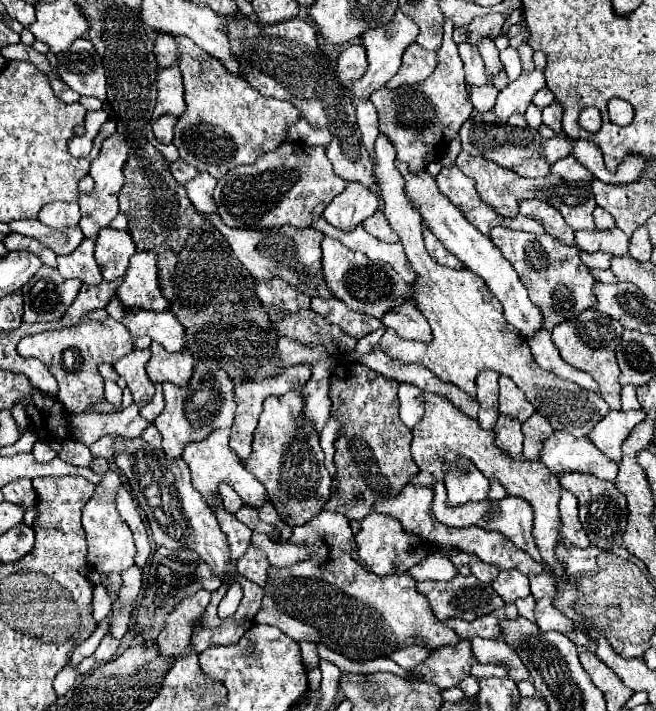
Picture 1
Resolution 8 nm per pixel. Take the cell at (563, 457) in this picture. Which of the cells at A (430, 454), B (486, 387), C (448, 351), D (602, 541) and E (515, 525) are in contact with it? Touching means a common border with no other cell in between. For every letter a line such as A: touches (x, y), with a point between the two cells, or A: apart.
A: touches (548, 469)
B: apart
C: touches (570, 433)
D: touches (586, 473)
E: apart

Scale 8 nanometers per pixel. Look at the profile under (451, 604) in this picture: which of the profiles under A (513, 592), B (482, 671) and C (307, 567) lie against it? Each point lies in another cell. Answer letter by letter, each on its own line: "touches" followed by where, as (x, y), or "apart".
A: touches (497, 593)
B: apart
C: touches (428, 603)

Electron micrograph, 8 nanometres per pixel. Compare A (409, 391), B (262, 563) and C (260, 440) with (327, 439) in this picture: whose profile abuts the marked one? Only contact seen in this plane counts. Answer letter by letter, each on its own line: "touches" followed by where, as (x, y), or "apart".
A: apart
B: apart
C: touches (324, 464)

